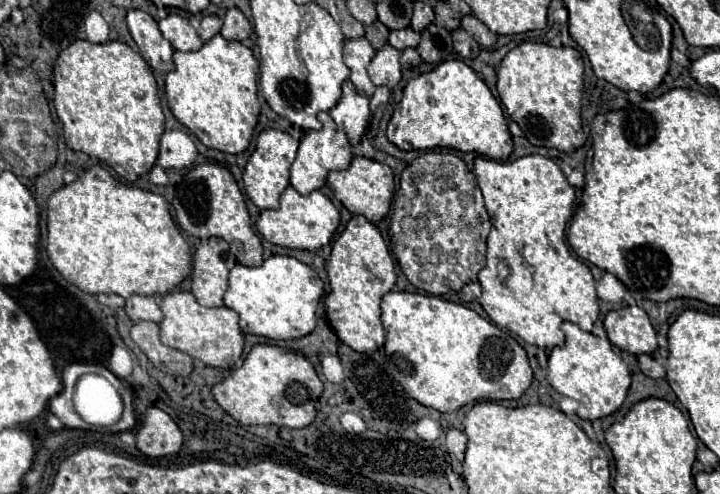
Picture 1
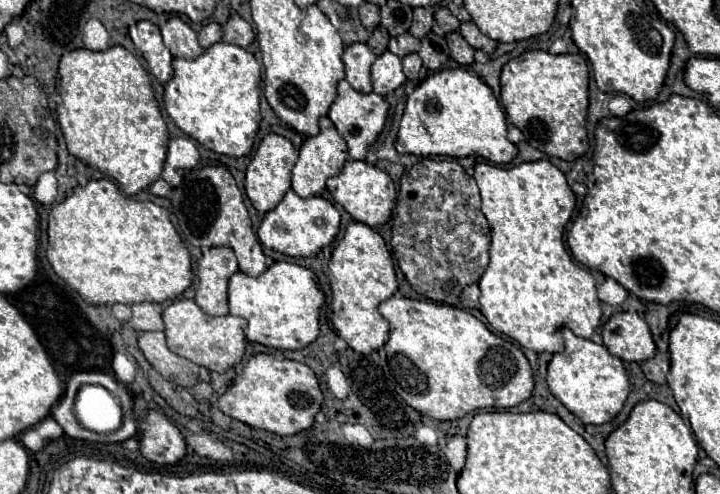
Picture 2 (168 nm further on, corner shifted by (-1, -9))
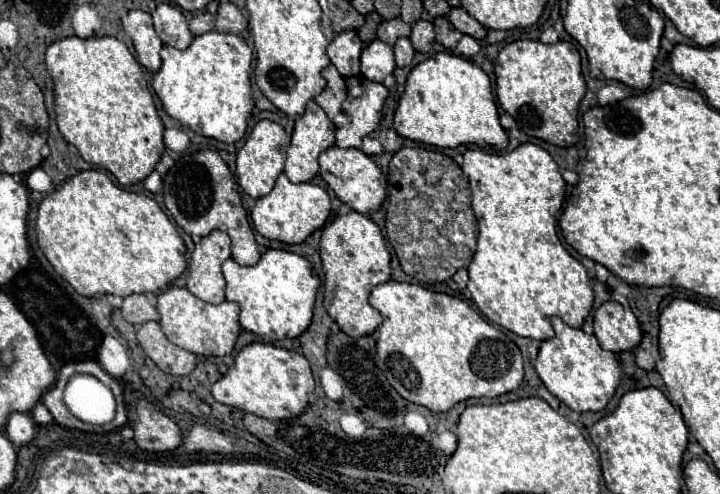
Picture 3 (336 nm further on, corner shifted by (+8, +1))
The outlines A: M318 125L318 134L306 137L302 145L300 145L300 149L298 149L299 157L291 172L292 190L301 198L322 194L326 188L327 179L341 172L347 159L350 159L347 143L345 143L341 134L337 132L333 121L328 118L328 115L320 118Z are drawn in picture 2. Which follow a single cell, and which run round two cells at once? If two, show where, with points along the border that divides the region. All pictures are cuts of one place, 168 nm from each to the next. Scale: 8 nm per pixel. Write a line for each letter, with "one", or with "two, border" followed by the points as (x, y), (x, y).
A: one

